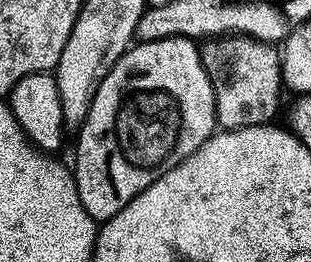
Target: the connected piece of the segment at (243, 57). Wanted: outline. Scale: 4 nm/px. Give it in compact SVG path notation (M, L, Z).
M218 36L201 43L202 67L212 84L214 93L214 117L223 131L243 130L245 126L261 126L269 123L278 110L278 93L283 93L282 63L277 49L269 42L245 36Z

